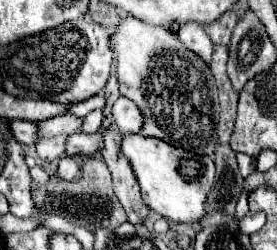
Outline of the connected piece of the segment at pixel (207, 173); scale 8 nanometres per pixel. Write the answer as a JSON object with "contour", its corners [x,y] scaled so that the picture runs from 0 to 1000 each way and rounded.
{"contour":[[[451,536],[437,560],[437,608],[466,624],[509,744],[509,784],[538,832],[646,896],[711,896],[747,864],[740,800],[776,720],[776,656],[755,624],[718,624],[574,552],[523,552],[509,536]]]}

